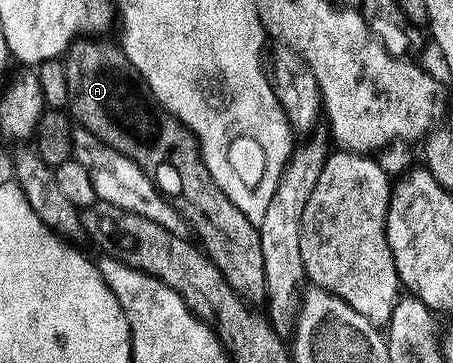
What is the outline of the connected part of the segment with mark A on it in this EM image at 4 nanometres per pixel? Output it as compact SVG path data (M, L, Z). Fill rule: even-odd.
M85 35L73 41L63 58L66 83L70 86L68 109L75 124L98 135L102 143L134 159L159 187L160 193L184 216L184 224L196 232L195 240L206 256L222 271L226 283L245 301L263 302L268 296L262 243L257 222L252 221L214 183L196 137L172 113L160 106L142 75L130 63L115 40Z

